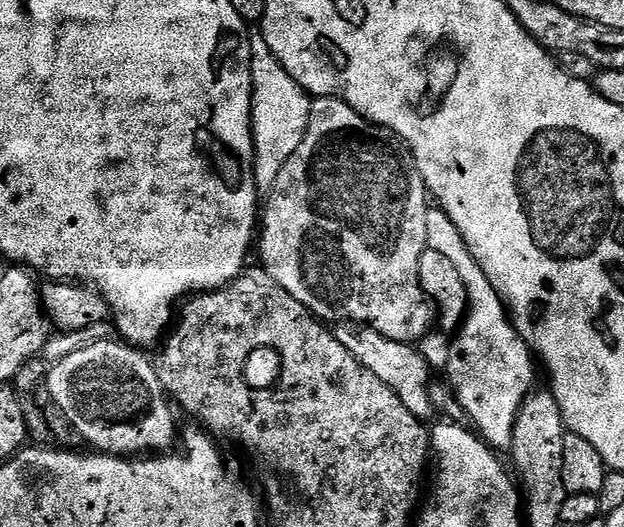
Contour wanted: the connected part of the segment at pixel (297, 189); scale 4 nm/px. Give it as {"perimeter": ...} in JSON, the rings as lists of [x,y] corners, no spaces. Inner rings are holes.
{"perimeter":[[[316,97],[312,99],[312,108],[310,109],[310,117],[308,118],[308,128],[302,137],[302,145],[298,145],[298,149],[294,149],[294,153],[290,153],[290,161],[286,161],[286,165],[282,165],[282,173],[278,173],[278,181],[274,181],[274,185],[266,192],[266,198],[262,203],[262,222],[258,227],[258,251],[260,247],[260,259],[264,270],[270,273],[270,277],[274,277],[274,281],[278,281],[278,285],[282,285],[282,289],[286,289],[286,293],[290,293],[290,297],[294,297],[294,301],[298,301],[304,306],[311,315],[315,315],[317,320],[328,321],[324,319],[333,319],[333,324],[344,325],[363,325],[372,327],[378,333],[382,333],[382,337],[390,337],[390,341],[398,341],[399,343],[415,344],[415,339],[420,339],[428,330],[431,329],[432,323],[434,327],[434,307],[427,295],[424,294],[424,287],[420,284],[420,262],[425,251],[428,250],[428,242],[426,241],[426,217],[430,210],[430,192],[424,185],[424,178],[420,175],[420,171],[416,168],[416,161],[412,157],[411,151],[408,150],[403,139],[399,139],[390,129],[379,127],[371,119],[362,117],[349,103],[343,103],[340,99],[330,99],[327,97]]]}

